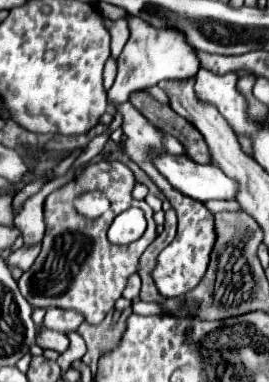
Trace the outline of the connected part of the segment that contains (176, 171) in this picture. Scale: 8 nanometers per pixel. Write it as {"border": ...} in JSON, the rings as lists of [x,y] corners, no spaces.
{"border":[[[159,153],[155,157],[155,169],[171,183],[173,189],[197,201],[233,199],[237,191],[237,183],[227,179],[217,165],[199,165],[185,155]]]}

